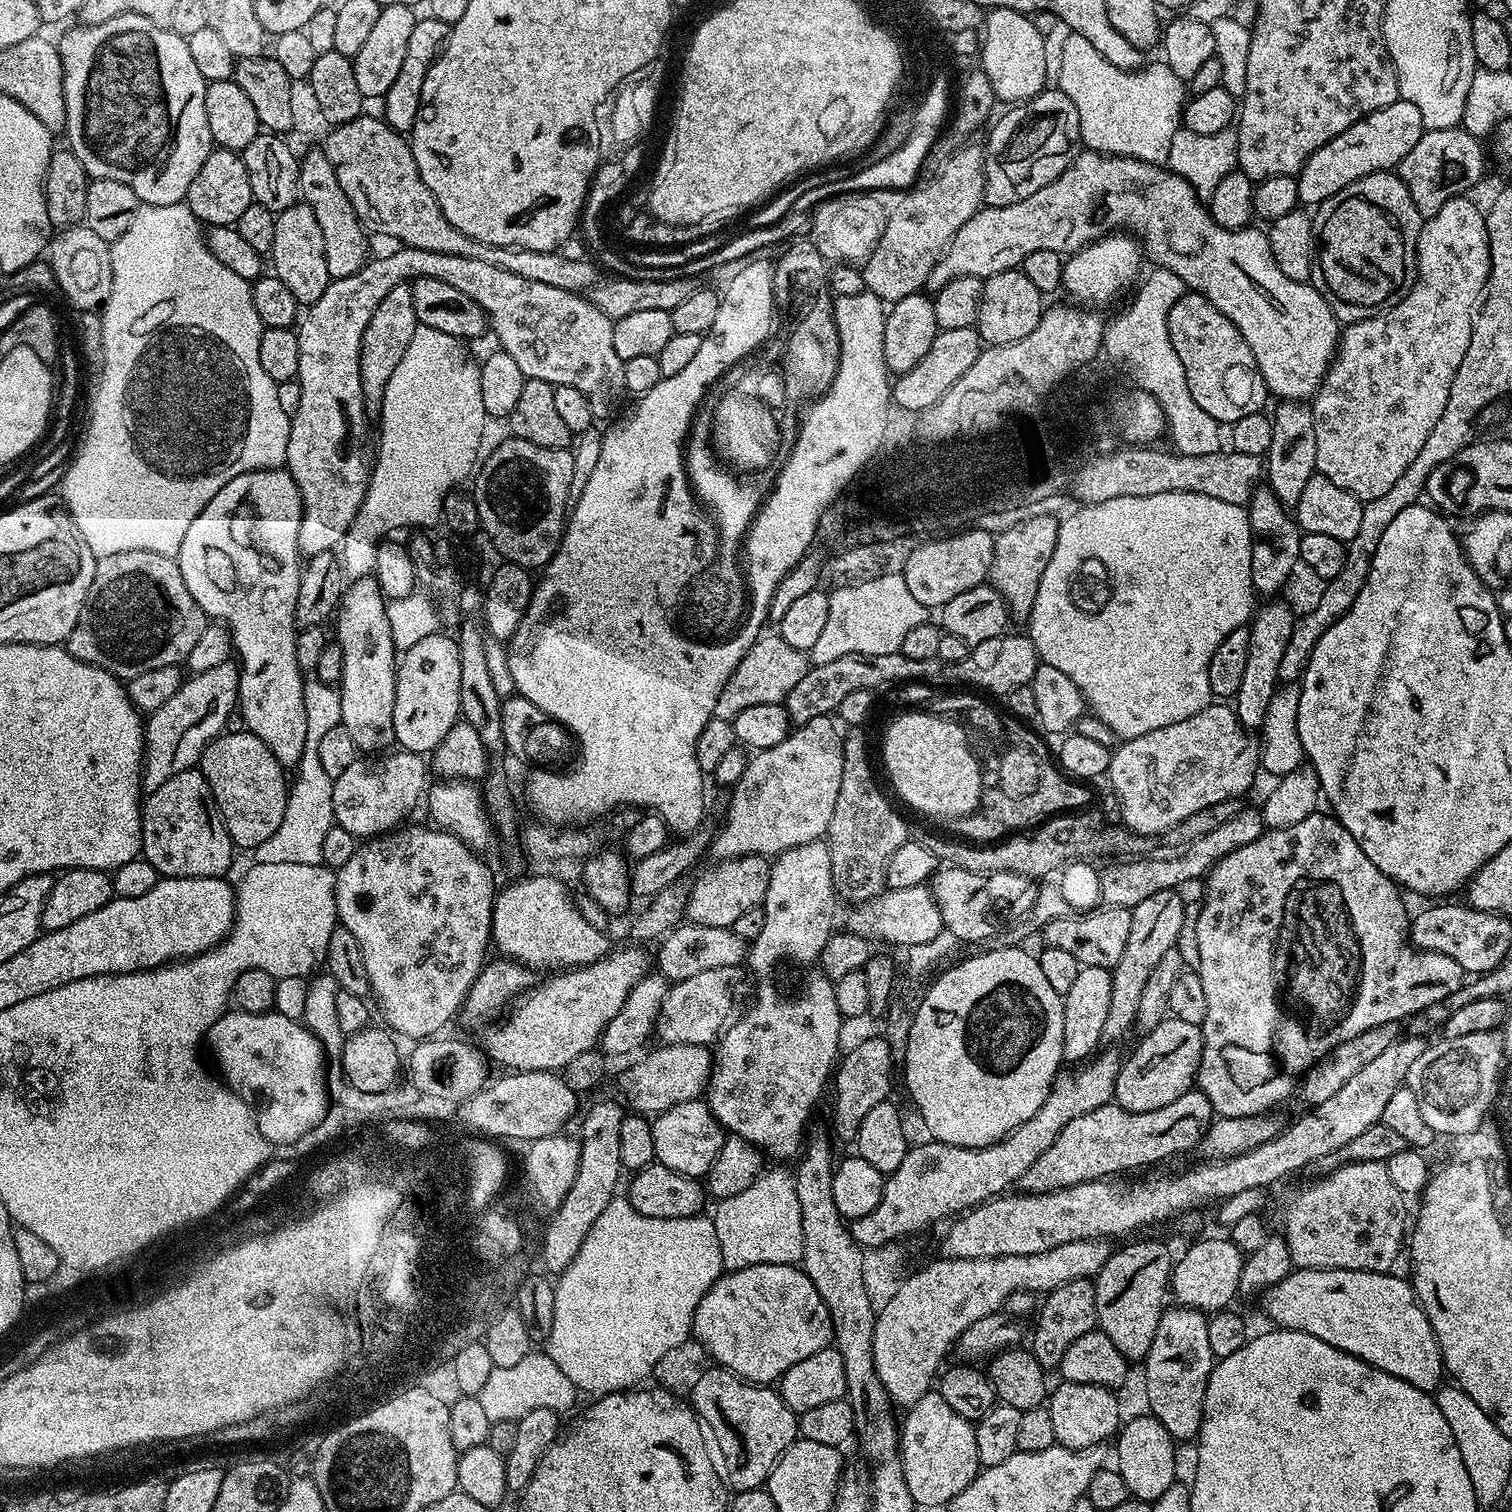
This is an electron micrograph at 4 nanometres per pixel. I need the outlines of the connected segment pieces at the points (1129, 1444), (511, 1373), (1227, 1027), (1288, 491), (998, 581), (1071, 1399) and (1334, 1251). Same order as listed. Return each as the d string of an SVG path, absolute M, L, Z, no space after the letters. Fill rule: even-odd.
M1151 1414L1136 1416L1125 1423L1115 1437L1116 1461L1114 1467L1122 1474L1122 1482L1126 1482L1129 1497L1149 1502L1162 1498L1170 1486L1177 1483L1176 1476L1176 1448L1177 1441Z
M533 1350L528 1353L522 1362L516 1363L509 1368L492 1368L490 1379L486 1386L482 1386L479 1399L482 1402L482 1410L486 1413L486 1418L493 1422L509 1420L515 1422L520 1420L530 1410L554 1410L561 1414L567 1413L567 1408L572 1408L576 1404L578 1390L562 1370L543 1351Z
M1317 814L1302 818L1302 822L1294 826L1265 830L1256 841L1222 857L1206 875L1203 904L1197 922L1198 955L1201 958L1198 971L1202 978L1202 991L1206 994L1206 1018L1200 1025L1204 1041L1200 1068L1196 1071L1196 1084L1199 1091L1206 1094L1217 1117L1238 1118L1267 1113L1279 1100L1286 1099L1291 1092L1293 1095L1304 1073L1311 1070L1323 1056L1330 1054L1334 1046L1342 1046L1342 1042L1362 1034L1362 1030L1407 1021L1418 1010L1430 1006L1430 1002L1442 1002L1442 998L1454 994L1465 983L1465 970L1454 962L1454 958L1412 947L1410 911L1400 897L1401 889L1389 876L1382 874L1382 870L1378 870L1378 866L1374 866L1366 854L1362 854L1362 846L1354 842L1354 834L1350 834L1350 830L1346 830L1346 826L1342 826L1335 815L1327 815Z
M1279 401L1272 412L1273 437L1270 450L1264 457L1264 476L1267 487L1285 505L1295 507L1311 476L1315 475L1316 450L1314 418L1311 405L1305 401Z
M1052 516L1038 517L1019 522L995 537L996 559L988 572L988 580L991 587L1008 603L1009 613L1015 619L1017 616L1021 622L1027 621L1032 615L1032 607L1038 598L1038 586L1042 582L1042 574L1046 574L1050 554L1054 554L1059 529L1059 519Z
M1060 1382L1051 1389L1050 1399L1047 1401L1046 1407L1050 1418L1054 1422L1054 1438L1056 1444L1061 1448L1095 1448L1103 1445L1103 1440L1111 1441L1117 1435L1118 1429L1121 1427L1120 1420L1120 1404L1116 1401L1117 1393L1111 1388L1103 1388L1102 1386L1090 1386L1089 1384L1069 1384Z
M1354 1162L1342 1166L1338 1170L1334 1170L1329 1176L1322 1176L1313 1179L1312 1184L1308 1184L1305 1188L1300 1188L1288 1200L1288 1205L1284 1208L1284 1229L1282 1235L1284 1241L1288 1243L1290 1250L1290 1258L1296 1268L1333 1268L1334 1270L1362 1270L1363 1272L1387 1272L1391 1273L1392 1268L1396 1264L1396 1259L1400 1256L1400 1247L1406 1244L1406 1224L1404 1228L1404 1204L1406 1197L1399 1192L1394 1181L1390 1178L1390 1174L1386 1174L1385 1162Z

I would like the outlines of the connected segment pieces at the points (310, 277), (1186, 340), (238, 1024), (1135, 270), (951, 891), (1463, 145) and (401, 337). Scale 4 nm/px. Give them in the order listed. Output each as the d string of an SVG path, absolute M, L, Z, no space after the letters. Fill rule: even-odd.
M297 202L276 216L270 259L276 267L273 268L274 275L287 286L290 294L294 294L297 305L307 306L322 298L322 290L326 290L330 283L326 270L322 226L318 226L318 218L314 218L312 209L307 204Z
M1185 291L1170 307L1169 336L1186 372L1190 395L1221 426L1231 426L1246 414L1261 411L1270 400L1258 362L1238 326L1213 306L1202 293Z
M274 1010L271 1012L225 1011L218 1017L214 1026L210 1026L206 1044L212 1047L216 1055L216 1064L220 1067L219 1075L226 1081L227 1087L237 1092L248 1103L256 1117L258 1130L267 1138L269 1145L285 1144L291 1146L296 1139L317 1127L327 1114L330 1097L329 1085L324 1074L326 1053L320 1039L305 1028L303 1023L290 1018L282 1018Z
M1106 234L1065 259L1063 291L1068 291L1073 296L1071 299L1081 305L1096 306L1099 300L1108 300L1111 296L1118 295L1123 288L1128 288L1133 283L1132 288L1137 283L1141 275L1140 260L1142 261L1141 245L1131 235Z
M951 866L941 867L932 877L930 887L946 931L954 934L958 942L964 943L965 940L968 944L976 945L1026 916L1030 906L1034 906L1038 891L1037 881L1031 876L1017 872L985 874Z
M1430 128L1414 142L1414 150L1402 158L1398 175L1410 190L1414 206L1418 206L1421 218L1438 214L1448 200L1465 195L1484 176L1484 148L1479 139L1471 136L1465 128Z
M404 282L394 285L390 294L378 302L360 343L360 377L363 378L364 402L372 410L379 409L384 400L390 374L394 374L402 354L406 354L406 346L410 346L410 338L414 338L414 330L418 326L414 314L413 289L406 285Z

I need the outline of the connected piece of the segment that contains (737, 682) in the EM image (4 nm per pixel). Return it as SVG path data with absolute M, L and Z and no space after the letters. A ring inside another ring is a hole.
M761 634L750 646L750 650L738 662L734 674L722 686L722 694L718 694L718 702L714 706L714 717L717 720L733 720L742 710L749 706L762 706L762 702L779 704L802 682L802 678L808 673L810 660L805 653L794 650L778 634Z

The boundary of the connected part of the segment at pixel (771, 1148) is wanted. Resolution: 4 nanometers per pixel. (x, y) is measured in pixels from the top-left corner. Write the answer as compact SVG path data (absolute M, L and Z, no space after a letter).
M823 839L815 840L814 842L806 842L802 846L794 846L771 861L770 882L768 883L768 889L764 895L762 905L764 909L762 934L758 934L758 938L751 941L746 957L746 968L752 971L752 980L756 983L756 989L752 992L752 1005L750 1005L741 1016L739 1013L739 1015L725 1027L714 1048L712 1077L708 1080L708 1087L706 1089L706 1103L708 1109L714 1114L714 1118L719 1122L725 1133L741 1136L743 1140L750 1142L755 1148L761 1149L765 1157L771 1158L771 1156L773 1156L776 1162L786 1162L782 1160L795 1161L797 1157L799 1157L802 1151L802 1145L806 1140L806 1129L809 1127L808 1119L811 1118L812 1111L816 1108L816 1103L823 1098L824 1091L826 1091L827 1088L829 1091L830 1081L833 1079L834 1073L838 1067L838 1057L842 1052L842 1047L840 1048L840 1024L842 1025L842 1017L838 1010L836 986L818 967L820 963L820 952L826 946L826 942L829 938L834 935L832 919L836 916L836 904L838 905L838 897L835 888L832 887L830 850Z

